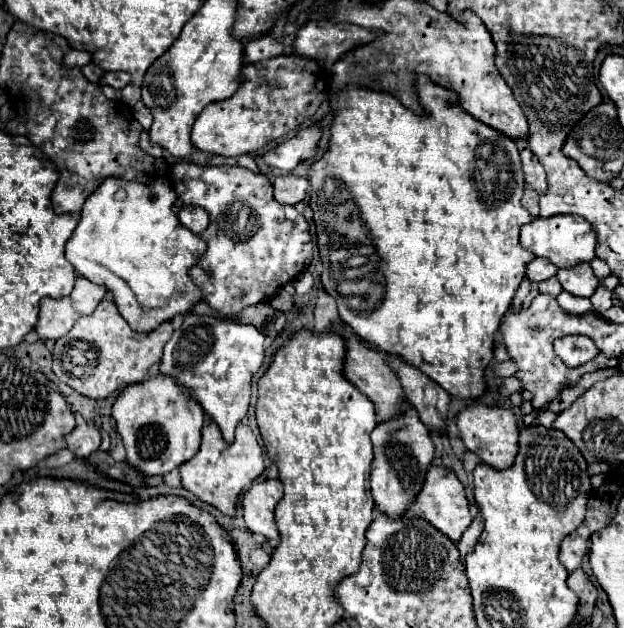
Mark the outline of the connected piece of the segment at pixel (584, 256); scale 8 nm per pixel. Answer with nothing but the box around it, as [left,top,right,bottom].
[521,216,597,268]

